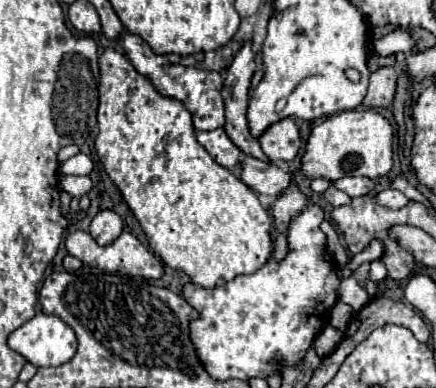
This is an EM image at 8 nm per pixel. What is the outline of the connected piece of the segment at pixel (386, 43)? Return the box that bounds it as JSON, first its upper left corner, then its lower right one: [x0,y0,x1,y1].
[374,29,414,55]

